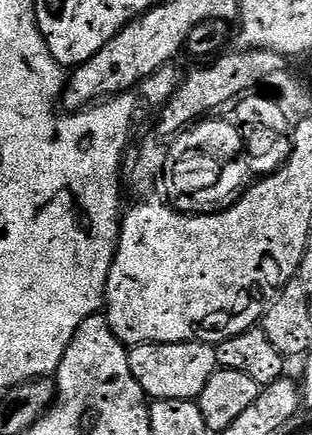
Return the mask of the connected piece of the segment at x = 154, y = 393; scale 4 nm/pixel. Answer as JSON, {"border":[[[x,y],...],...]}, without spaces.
{"border":[[[184,341],[162,345],[134,345],[129,349],[131,375],[143,387],[146,398],[153,401],[196,401],[201,396],[207,379],[217,368],[217,350],[208,341]]]}

